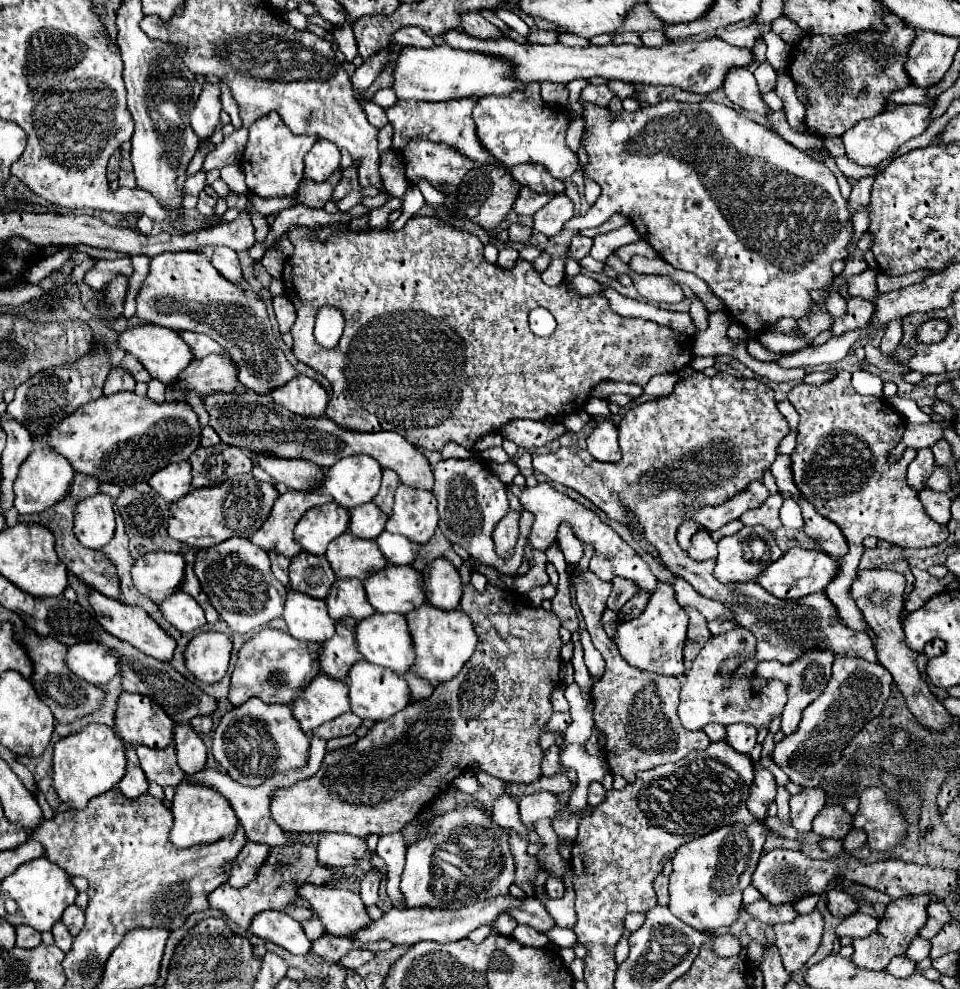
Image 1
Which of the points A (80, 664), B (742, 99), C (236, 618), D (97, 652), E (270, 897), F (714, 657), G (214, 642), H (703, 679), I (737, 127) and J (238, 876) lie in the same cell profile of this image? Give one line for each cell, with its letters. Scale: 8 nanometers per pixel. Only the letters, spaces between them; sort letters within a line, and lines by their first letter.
A D
B
C
E
F H
G
I
J

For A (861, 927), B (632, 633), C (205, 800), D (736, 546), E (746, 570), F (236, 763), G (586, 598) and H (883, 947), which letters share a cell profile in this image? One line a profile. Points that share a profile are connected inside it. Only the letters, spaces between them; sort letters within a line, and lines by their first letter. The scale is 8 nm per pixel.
A
B
C
D E
F
G
H

